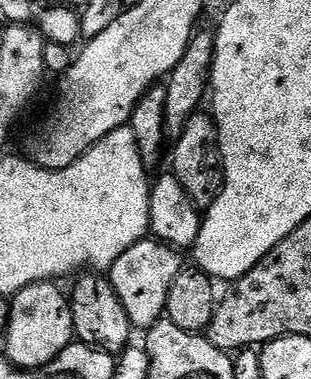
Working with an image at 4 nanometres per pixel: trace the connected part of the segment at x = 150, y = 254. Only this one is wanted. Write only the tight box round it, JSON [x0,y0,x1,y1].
[108,237,184,331]

